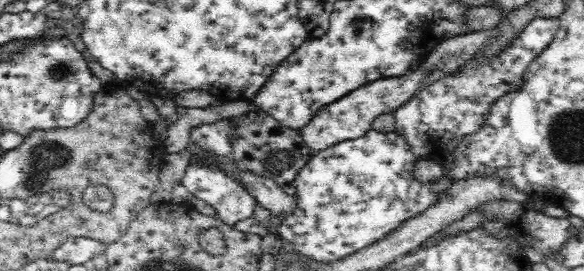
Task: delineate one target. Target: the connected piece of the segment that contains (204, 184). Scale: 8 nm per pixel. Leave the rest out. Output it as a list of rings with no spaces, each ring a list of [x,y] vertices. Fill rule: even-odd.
[[[192,163],[192,165],[188,166],[181,183],[187,187],[194,197],[210,204],[215,209],[217,217],[230,227],[234,228],[237,221],[253,217],[254,206],[257,204],[256,199],[242,186],[242,182],[238,182],[238,180],[219,169],[219,167]]]

